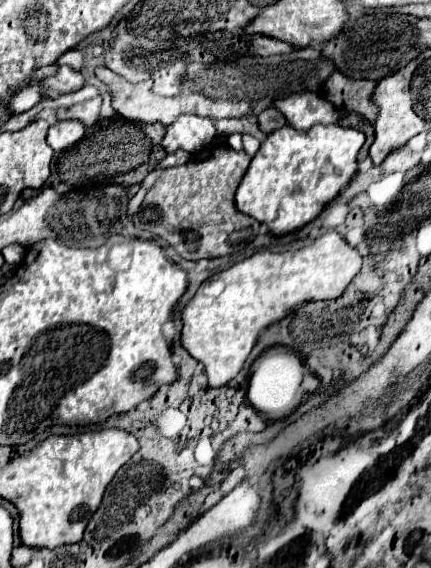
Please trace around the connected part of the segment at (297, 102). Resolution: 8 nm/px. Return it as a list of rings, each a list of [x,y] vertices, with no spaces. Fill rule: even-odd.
[[[297,93],[279,99],[275,107],[285,115],[287,123],[297,131],[307,131],[313,125],[337,123],[339,111],[319,93]]]

